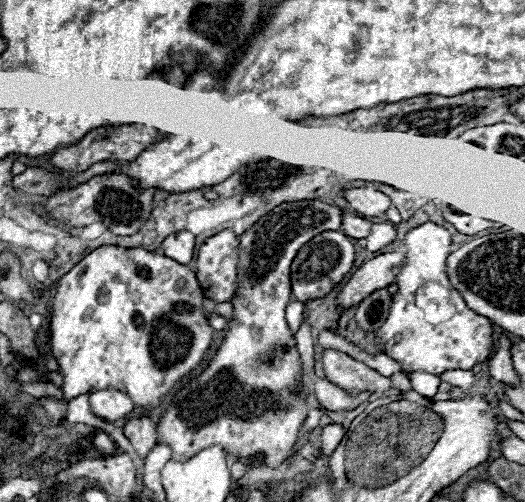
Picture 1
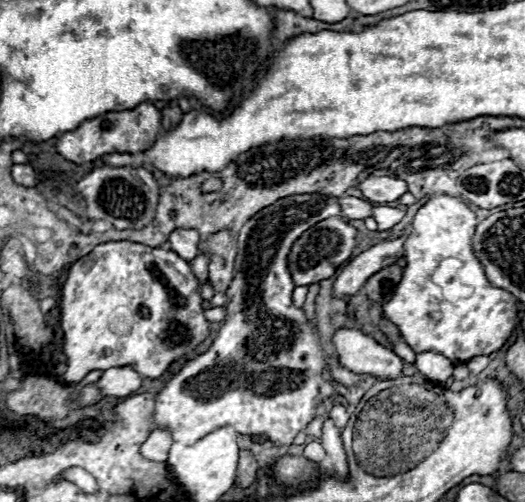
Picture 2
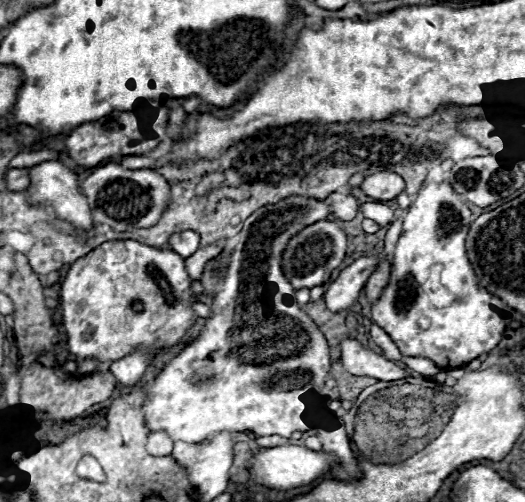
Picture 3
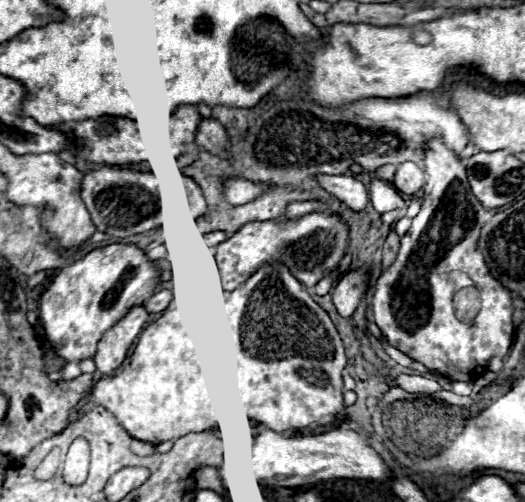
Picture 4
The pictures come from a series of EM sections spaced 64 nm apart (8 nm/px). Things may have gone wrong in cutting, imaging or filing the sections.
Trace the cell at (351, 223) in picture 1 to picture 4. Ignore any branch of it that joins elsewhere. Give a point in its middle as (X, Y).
(350, 190)

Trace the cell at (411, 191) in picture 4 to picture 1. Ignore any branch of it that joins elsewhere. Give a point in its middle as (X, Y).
(368, 202)

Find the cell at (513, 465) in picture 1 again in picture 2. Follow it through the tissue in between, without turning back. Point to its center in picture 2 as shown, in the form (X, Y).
(520, 489)

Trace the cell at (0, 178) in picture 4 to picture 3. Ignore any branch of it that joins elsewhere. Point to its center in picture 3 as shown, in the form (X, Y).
(17, 179)

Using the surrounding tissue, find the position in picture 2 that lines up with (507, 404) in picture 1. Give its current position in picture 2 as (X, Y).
(513, 402)

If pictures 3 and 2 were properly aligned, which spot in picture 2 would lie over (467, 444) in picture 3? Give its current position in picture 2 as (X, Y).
(464, 458)

